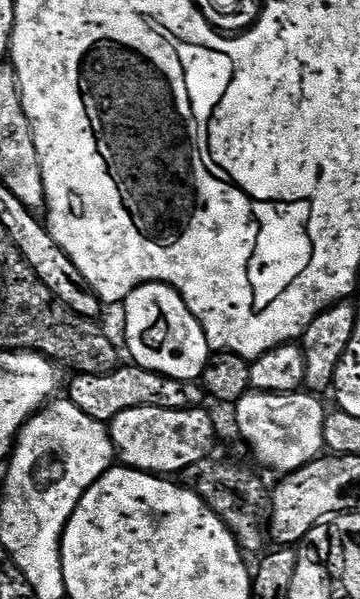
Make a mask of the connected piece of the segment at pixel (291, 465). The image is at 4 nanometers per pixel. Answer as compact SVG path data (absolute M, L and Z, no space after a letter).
M303 390L286 395L275 395L269 391L249 391L236 402L236 427L250 450L260 463L272 471L291 473L325 454L324 420L326 410L317 396Z

